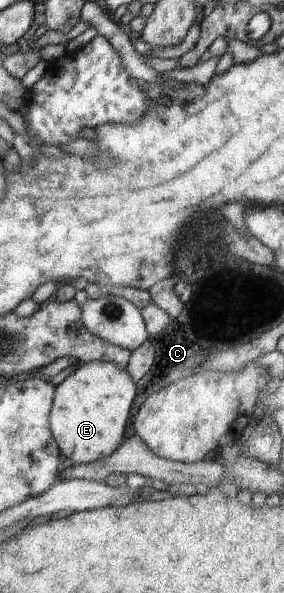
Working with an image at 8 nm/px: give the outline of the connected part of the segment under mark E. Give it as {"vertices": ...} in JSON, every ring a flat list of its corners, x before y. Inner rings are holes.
{"vertices":[[94,361,80,364,54,393,50,429,60,453,71,463,88,464,106,458,122,443,130,407,136,399,136,385,126,369,116,363]]}

